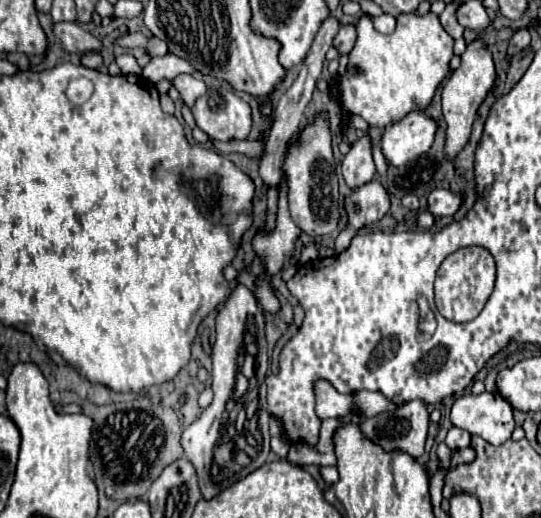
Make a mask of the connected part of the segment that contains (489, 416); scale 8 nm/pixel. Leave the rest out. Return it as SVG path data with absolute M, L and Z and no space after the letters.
M483 392L479 396L473 394L461 396L455 400L451 412L471 412L471 414L455 414L457 418L451 420L453 426L477 434L489 444L503 444L505 440L511 438L511 432L515 428L513 408L499 394Z

